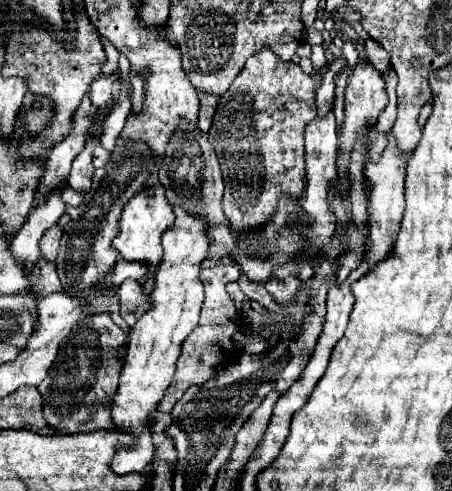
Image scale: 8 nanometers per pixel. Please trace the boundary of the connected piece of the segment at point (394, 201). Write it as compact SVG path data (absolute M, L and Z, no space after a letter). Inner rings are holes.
M389 135L389 145L383 149L383 155L379 161L367 161L365 163L365 179L369 183L369 237L371 237L371 249L367 255L367 263L373 267L377 265L383 255L389 257L391 241L395 239L395 233L399 231L399 221L403 217L405 207L405 155L399 151L395 139Z

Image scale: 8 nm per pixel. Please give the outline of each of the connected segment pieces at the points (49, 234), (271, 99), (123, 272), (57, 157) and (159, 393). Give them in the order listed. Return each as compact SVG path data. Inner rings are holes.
M61 225L49 227L49 229L45 231L45 235L43 235L43 239L39 241L39 249L41 249L41 255L39 255L39 257L43 257L43 259L49 261L49 263L55 263L61 235L63 235L63 227L61 227Z
M273 63L267 71L273 75L243 77L243 69L231 89L221 95L209 129L209 141L217 153L225 181L225 217L237 233L267 223L277 209L281 193L297 199L305 191L303 127L317 115L315 83L295 63Z
M119 257L113 265L113 273L107 275L105 279L99 281L99 287L115 287L119 289L119 283L123 283L125 279L143 279L143 275L147 275L147 263L131 263L125 261L123 257Z
M87 93L83 97L83 103L79 105L79 111L75 111L73 115L73 127L69 131L69 135L57 143L51 153L47 155L47 165L45 165L45 173L41 177L41 195L37 197L35 205L45 201L45 197L49 195L49 191L57 185L61 185L69 171L71 171L71 163L73 159L79 155L79 151L85 145L85 137L87 137L87 127L91 123L91 115L97 111L97 105L91 103L91 95Z
M173 207L173 213L175 223L163 233L163 259L157 267L155 283L151 289L151 299L155 305L129 331L125 365L111 405L111 417L119 431L135 435L133 445L117 447L115 459L111 463L111 469L117 475L143 473L153 461L155 445L147 427L147 419L149 413L157 409L159 401L173 381L175 363L181 355L181 343L197 327L199 311L203 305L203 283L199 279L199 271L209 251L207 223L203 223L203 219L195 219L195 215L187 215L183 207Z

